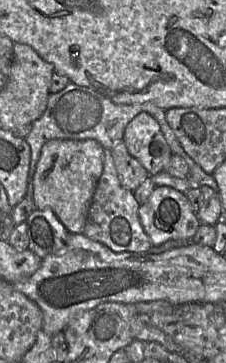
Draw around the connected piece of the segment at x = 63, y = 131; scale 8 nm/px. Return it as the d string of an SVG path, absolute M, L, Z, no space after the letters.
M72 82L57 93L50 93L43 115L32 123L31 132L24 138L31 149L28 181L33 181L41 149L47 141L52 139L94 139L104 149L112 150L119 141L123 140L128 123L140 112L149 113L158 123L162 118L167 120L166 111L151 102L116 104L97 90Z

